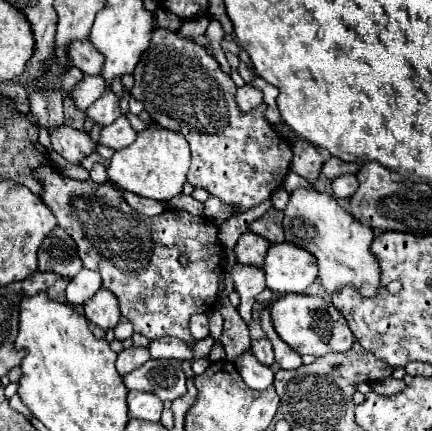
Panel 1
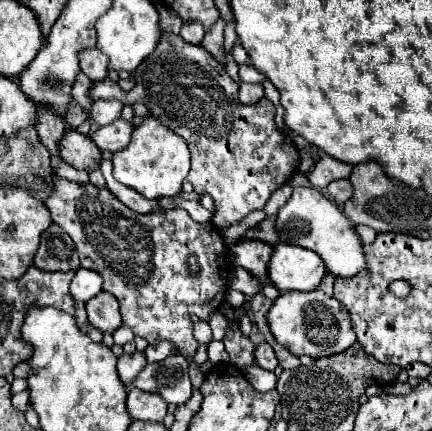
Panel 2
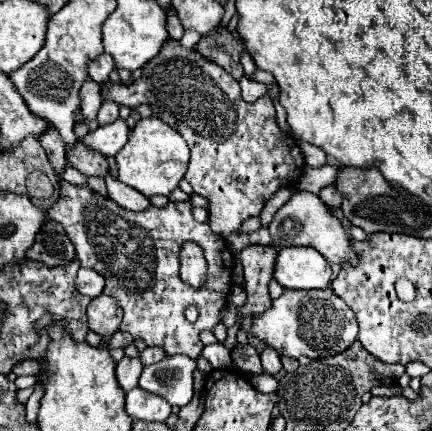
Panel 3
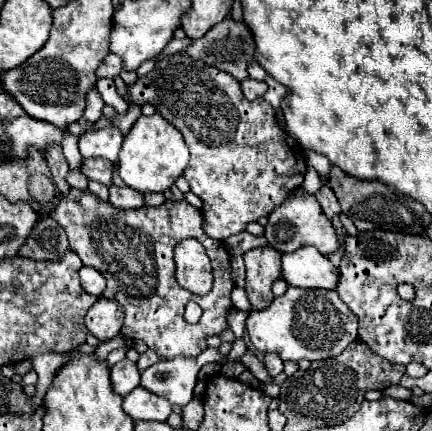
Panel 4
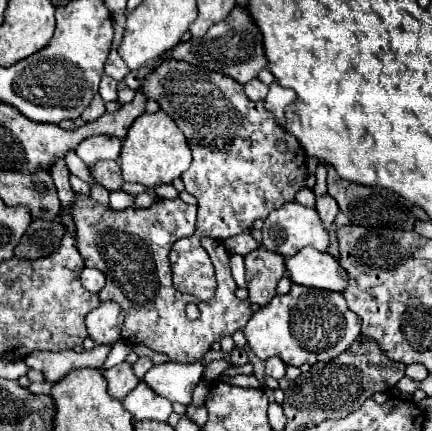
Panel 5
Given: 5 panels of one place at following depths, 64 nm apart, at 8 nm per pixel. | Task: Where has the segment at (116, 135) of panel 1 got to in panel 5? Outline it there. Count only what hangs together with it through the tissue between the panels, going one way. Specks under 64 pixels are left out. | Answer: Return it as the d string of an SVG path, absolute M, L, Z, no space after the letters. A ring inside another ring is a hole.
M100 134L100 136L90 136L90 138L82 140L80 146L76 148L76 154L88 166L92 166L98 160L118 160L120 148L122 148L122 142L118 138Z

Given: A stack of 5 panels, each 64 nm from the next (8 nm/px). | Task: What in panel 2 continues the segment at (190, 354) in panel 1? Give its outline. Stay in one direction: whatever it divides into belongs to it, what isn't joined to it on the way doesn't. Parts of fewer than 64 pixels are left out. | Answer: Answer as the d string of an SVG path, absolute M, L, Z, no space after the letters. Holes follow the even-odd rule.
M156 342L156 344L150 344L144 352L146 352L148 362L160 362L160 360L176 354L176 346L172 342Z

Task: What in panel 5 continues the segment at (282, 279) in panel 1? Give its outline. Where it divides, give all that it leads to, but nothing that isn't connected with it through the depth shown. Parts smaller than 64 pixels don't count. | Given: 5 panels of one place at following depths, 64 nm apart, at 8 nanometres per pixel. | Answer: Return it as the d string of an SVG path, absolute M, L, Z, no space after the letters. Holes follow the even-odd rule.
M306 246L298 254L286 258L284 264L294 284L336 292L346 286L344 268L340 268L340 262L336 262L328 252L320 252L312 246Z

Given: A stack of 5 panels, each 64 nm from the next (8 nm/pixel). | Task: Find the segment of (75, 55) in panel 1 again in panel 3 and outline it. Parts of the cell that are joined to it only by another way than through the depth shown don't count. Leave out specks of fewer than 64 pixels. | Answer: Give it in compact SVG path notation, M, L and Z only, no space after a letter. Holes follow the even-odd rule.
M102 54L88 64L88 76L98 84L104 84L112 70L114 70L114 64L112 64L112 56L108 54Z

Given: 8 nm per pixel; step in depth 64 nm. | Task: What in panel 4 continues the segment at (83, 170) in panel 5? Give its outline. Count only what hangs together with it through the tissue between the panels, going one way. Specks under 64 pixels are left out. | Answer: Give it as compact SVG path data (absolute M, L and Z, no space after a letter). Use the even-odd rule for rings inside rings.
M65 137L62 142L62 149L68 164L70 164L70 170L80 170L80 164L82 164L82 154L78 148L77 137Z

